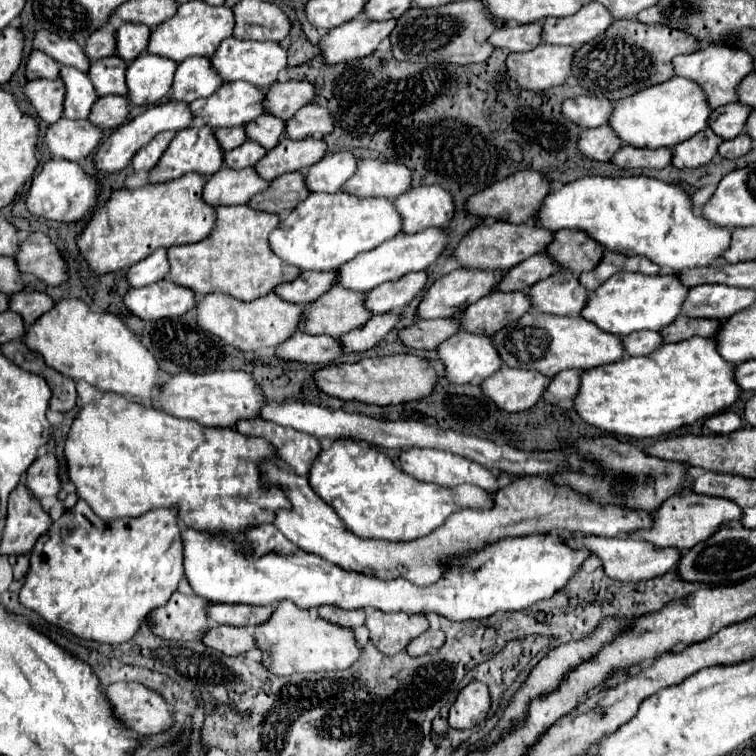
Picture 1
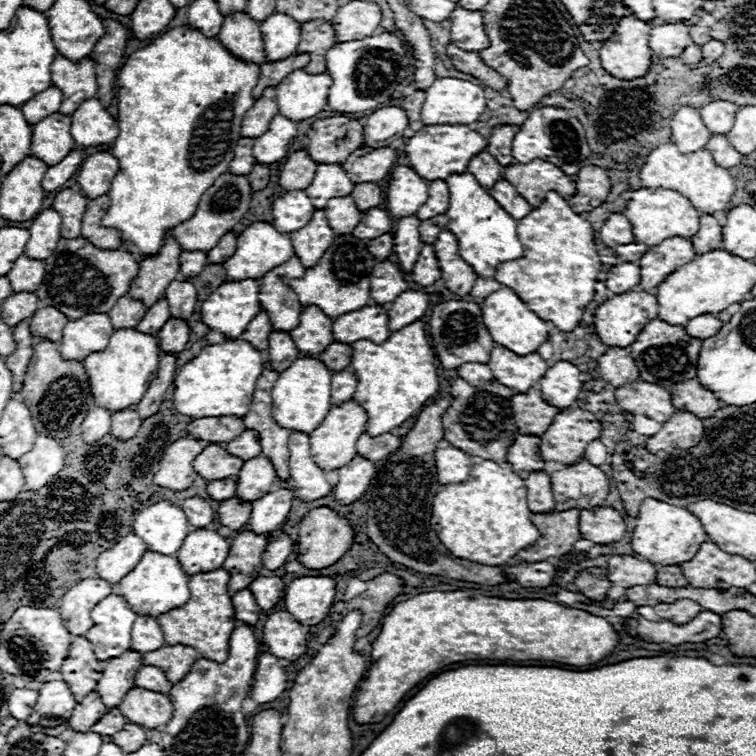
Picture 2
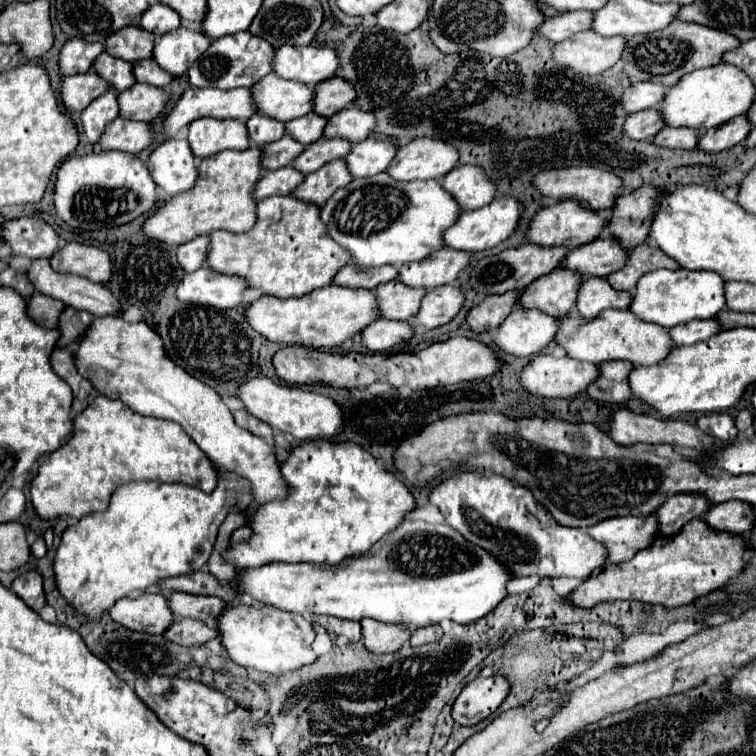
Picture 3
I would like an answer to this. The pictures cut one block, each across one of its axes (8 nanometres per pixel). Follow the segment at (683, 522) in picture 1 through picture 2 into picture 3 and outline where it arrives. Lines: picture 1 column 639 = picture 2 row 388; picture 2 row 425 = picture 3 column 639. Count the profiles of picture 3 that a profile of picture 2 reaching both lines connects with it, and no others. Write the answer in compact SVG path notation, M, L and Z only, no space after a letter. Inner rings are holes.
M616 516L590 528L590 536L606 546L612 562L632 560L642 548L658 536L658 518L650 516Z

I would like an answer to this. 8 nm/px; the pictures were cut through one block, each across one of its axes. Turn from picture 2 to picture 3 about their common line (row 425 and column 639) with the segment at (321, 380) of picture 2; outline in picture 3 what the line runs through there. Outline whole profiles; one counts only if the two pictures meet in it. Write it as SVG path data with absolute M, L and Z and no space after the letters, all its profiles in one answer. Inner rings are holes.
M654 270L646 272L632 290L632 302L628 310L644 322L672 328L674 324L690 320L706 320L724 308L724 280L716 272L686 272L678 270Z

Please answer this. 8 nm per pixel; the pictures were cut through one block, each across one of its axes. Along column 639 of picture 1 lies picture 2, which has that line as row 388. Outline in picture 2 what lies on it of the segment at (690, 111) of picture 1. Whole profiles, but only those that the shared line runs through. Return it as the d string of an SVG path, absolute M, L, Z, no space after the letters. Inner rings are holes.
M136 328L114 330L106 350L94 352L84 358L84 368L88 372L96 404L102 408L110 408L112 412L118 412L140 402L140 398L148 390L148 378L156 372L158 364L160 364L158 338L152 334L138 332Z

